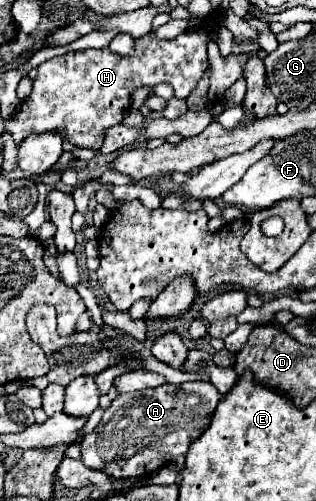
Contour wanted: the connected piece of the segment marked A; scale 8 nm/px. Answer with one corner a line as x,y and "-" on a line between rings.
192,382
162,384
152,390
140,390
140,394
120,394
104,410
104,416
102,416
100,424
94,428
94,432
82,438
82,442
80,442
82,460
88,468
98,468
116,478
136,478
136,476
152,474
160,466
174,462
180,454
186,454
188,444
194,442
208,428
212,410
216,408
216,402
220,398
222,396
214,388
214,384
210,384
210,388
206,388
206,390
192,390

